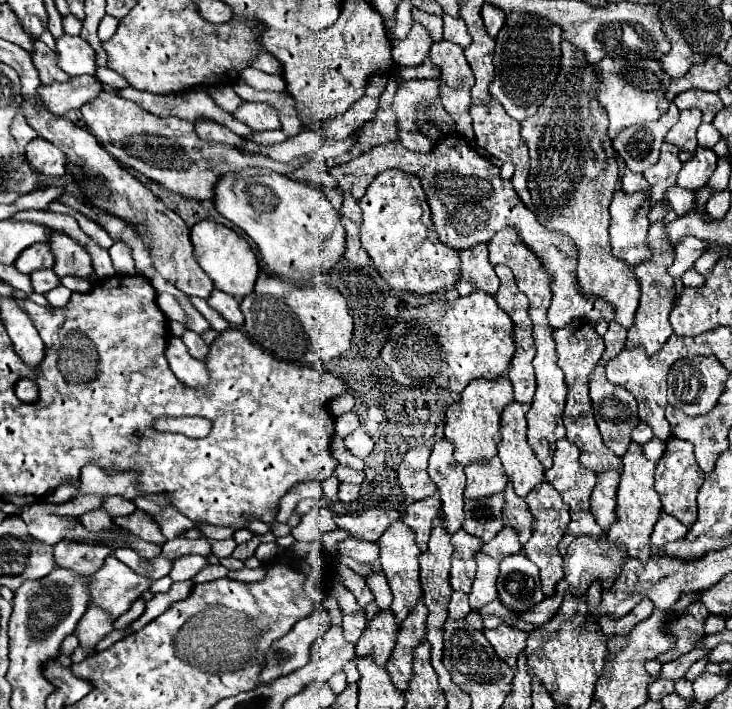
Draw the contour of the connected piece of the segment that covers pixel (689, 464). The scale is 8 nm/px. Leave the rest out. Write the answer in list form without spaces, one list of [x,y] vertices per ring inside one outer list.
[[[670,438],[664,456],[658,460],[658,468],[656,468],[656,492],[662,500],[664,512],[672,514],[674,518],[678,518],[682,524],[692,526],[692,522],[696,522],[696,494],[700,490],[700,486],[704,484],[706,474],[700,470],[700,466],[694,460],[694,446],[690,442],[684,442],[680,438]]]

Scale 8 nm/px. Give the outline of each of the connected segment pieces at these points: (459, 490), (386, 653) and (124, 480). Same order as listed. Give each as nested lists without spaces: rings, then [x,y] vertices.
[[[444,438],[438,440],[432,448],[428,474],[438,488],[442,500],[442,518],[448,534],[454,534],[462,528],[464,520],[464,468],[452,458],[452,444]]]
[[[390,610],[378,612],[378,616],[368,622],[368,630],[360,636],[360,642],[356,644],[358,656],[370,656],[378,666],[386,666],[394,646],[396,646],[396,620]]]
[[[88,464],[82,470],[82,488],[80,496],[122,496],[122,498],[136,498],[138,484],[136,472],[122,472],[122,474],[104,474],[96,464]]]

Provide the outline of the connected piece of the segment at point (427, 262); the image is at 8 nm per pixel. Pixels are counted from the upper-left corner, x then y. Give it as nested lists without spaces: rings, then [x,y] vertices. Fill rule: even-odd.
[[[384,170],[368,186],[360,200],[364,222],[360,226],[362,246],[380,276],[394,288],[416,294],[450,290],[460,280],[458,250],[440,242],[430,218],[426,194],[416,176],[402,170]]]

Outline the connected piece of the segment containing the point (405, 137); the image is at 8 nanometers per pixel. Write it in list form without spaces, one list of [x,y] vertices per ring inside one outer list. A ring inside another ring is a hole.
[[[400,132],[400,142],[408,148],[408,150],[418,150],[418,152],[430,152],[434,148],[432,140],[426,138],[424,134],[414,134],[414,132]]]

